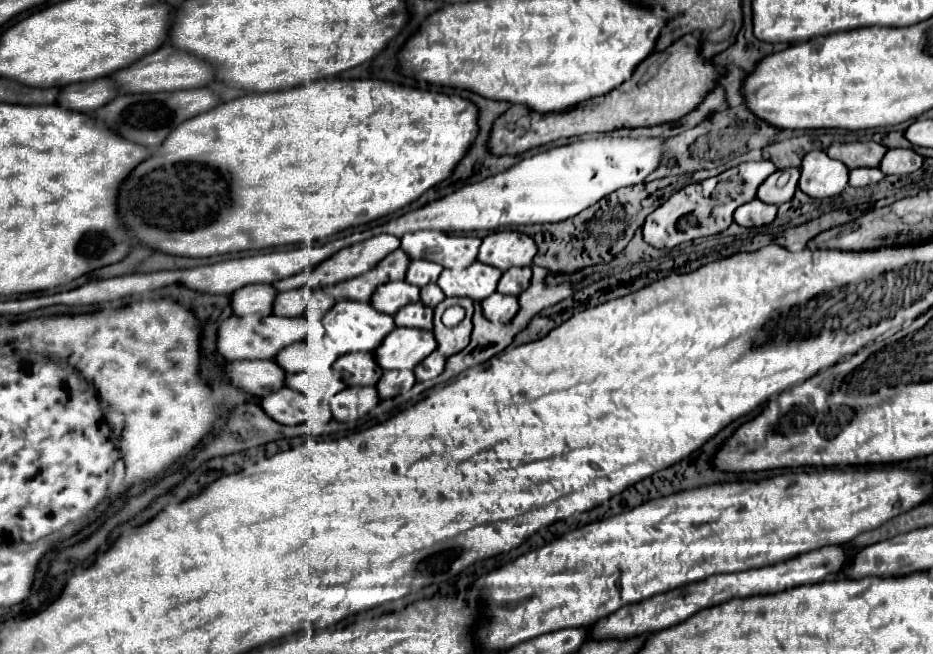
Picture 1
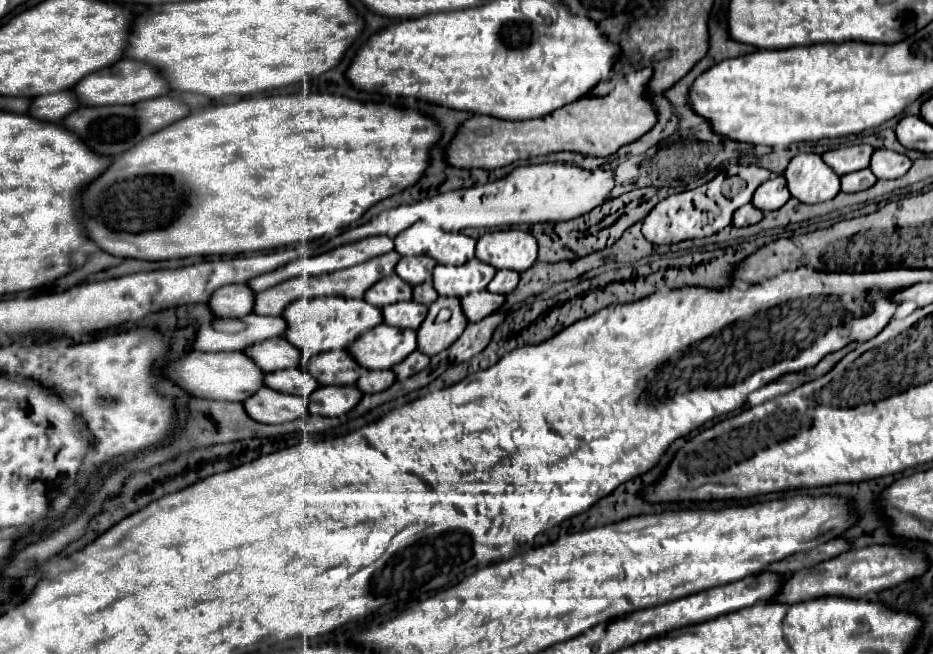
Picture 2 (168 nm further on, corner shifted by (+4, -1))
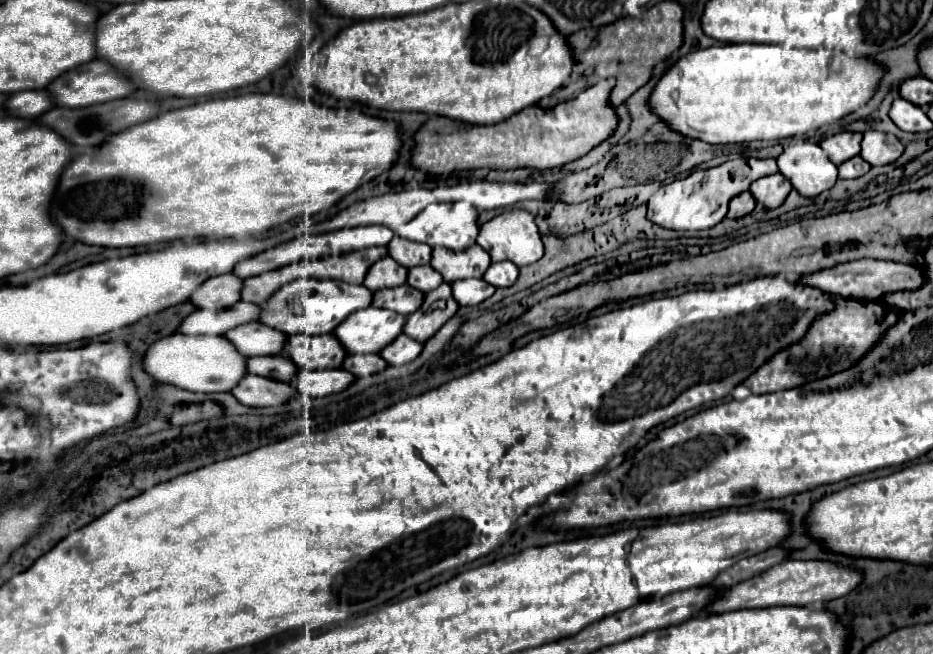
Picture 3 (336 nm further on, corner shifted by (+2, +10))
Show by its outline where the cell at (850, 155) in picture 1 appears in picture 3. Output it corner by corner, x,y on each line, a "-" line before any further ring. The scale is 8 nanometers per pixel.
840,131
840,133
830,135
824,141
820,141
820,147
826,151
828,159
834,165
840,165
842,161
848,161
860,153
860,137
862,137
862,133

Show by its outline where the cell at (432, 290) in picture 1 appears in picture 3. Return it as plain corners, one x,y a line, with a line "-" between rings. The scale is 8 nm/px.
420,265
420,267
408,269
406,281
408,281
408,285
412,285
414,289
420,289
424,293
430,289
436,289
440,283
444,283
440,273
436,273
436,269
432,269
432,265

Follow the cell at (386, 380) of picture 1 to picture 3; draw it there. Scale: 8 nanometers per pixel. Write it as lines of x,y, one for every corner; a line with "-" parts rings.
346,355
342,369
356,377
364,377
386,369
386,361
380,355

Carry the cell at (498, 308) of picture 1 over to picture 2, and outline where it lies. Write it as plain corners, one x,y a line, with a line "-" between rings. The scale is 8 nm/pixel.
482,290
482,292
476,292
476,294
464,296
462,298
462,308
464,308
466,318
470,322
474,322
474,320
482,320
482,318
494,314
496,310
500,310
504,300
506,298
502,294
492,294
488,290

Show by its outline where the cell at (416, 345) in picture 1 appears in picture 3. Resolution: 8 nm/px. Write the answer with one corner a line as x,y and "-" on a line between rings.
366,307
344,319
334,329
334,337
344,345
346,353
378,353
402,333
402,325
404,315

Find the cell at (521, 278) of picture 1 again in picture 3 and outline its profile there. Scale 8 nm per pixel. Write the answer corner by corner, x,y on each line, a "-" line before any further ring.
510,261
492,263
484,273
484,281
488,281
494,287
510,287
516,283
516,279
518,279
518,269

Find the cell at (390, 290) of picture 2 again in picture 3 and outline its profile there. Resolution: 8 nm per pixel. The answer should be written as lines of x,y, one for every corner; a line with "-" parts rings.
384,255
378,259
370,269
364,279
364,285
370,291
376,289
386,289
386,287
396,287
406,283
406,267
400,267
390,255

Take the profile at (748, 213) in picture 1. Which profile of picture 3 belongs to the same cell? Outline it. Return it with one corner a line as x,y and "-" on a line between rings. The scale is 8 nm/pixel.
744,191
742,195
738,195
736,199
730,201
730,207
728,207
726,217
728,217
728,219
746,217
746,215
754,209
754,205
756,205
756,201
754,201
754,197
750,195
750,191

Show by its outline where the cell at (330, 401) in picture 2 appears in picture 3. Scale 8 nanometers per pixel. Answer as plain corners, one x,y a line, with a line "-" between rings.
300,369
292,381
292,387
298,393
306,393
310,397
326,397
344,391
352,381
354,375
344,369
326,369
326,371

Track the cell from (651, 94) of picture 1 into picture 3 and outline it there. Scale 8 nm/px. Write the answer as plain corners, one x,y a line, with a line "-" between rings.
600,81
588,89
584,89
576,99
564,101
552,109
540,109
536,105
522,109
520,113
512,115
510,119
496,123
496,125
468,125
460,121
452,121
446,117
430,117
414,135
414,147
410,151
410,167
424,171
428,175
442,175
452,171
470,171
470,169
554,169
570,163
582,155
586,155
592,147
600,141
608,139
616,129
616,115
614,109
608,105
608,89
612,81

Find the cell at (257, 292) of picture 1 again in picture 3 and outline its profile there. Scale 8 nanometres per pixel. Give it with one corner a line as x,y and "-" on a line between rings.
234,273
210,277
196,289
190,297
190,301
198,309
224,309
232,307
236,301
240,301
240,285
242,279
238,279

